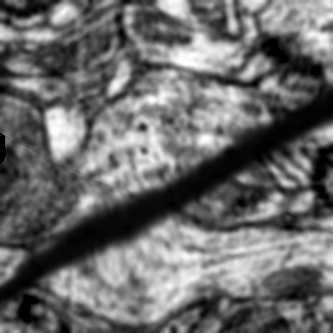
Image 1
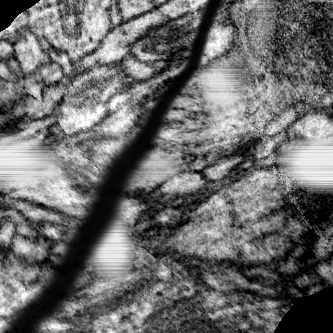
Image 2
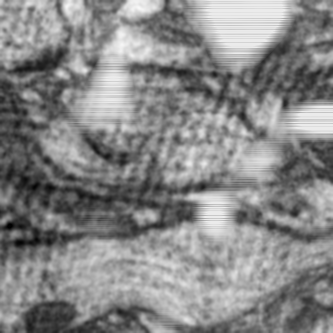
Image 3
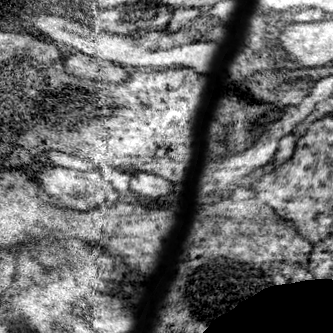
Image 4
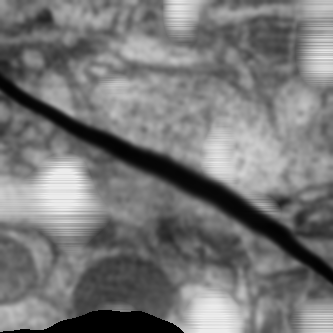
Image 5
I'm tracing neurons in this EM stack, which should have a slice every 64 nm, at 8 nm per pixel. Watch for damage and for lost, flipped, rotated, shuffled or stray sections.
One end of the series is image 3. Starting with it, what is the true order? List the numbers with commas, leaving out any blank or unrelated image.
3, 1, 5, 2, 4

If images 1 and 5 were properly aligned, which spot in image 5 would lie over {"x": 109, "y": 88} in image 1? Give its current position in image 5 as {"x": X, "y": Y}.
{"x": 256, "y": 91}

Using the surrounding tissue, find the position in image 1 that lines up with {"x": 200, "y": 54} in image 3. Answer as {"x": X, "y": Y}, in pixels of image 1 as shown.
{"x": 125, "y": 50}

